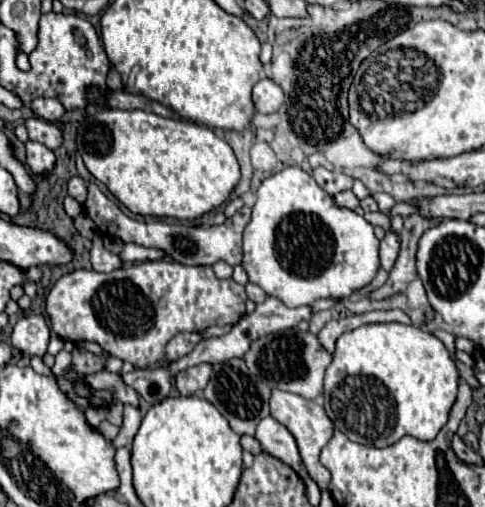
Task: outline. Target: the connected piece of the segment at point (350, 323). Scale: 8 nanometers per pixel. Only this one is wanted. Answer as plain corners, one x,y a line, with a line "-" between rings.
395,309
395,311
371,311
371,313
363,313
363,315
351,315
351,317
329,321
317,333
317,339
323,345
323,349
327,349
329,353
333,353
337,337
343,335
345,331
353,331
353,329
357,329
361,325
385,323
385,321
397,321
397,323
403,323
403,325
409,325
411,323
411,319
403,311
399,311
399,309

